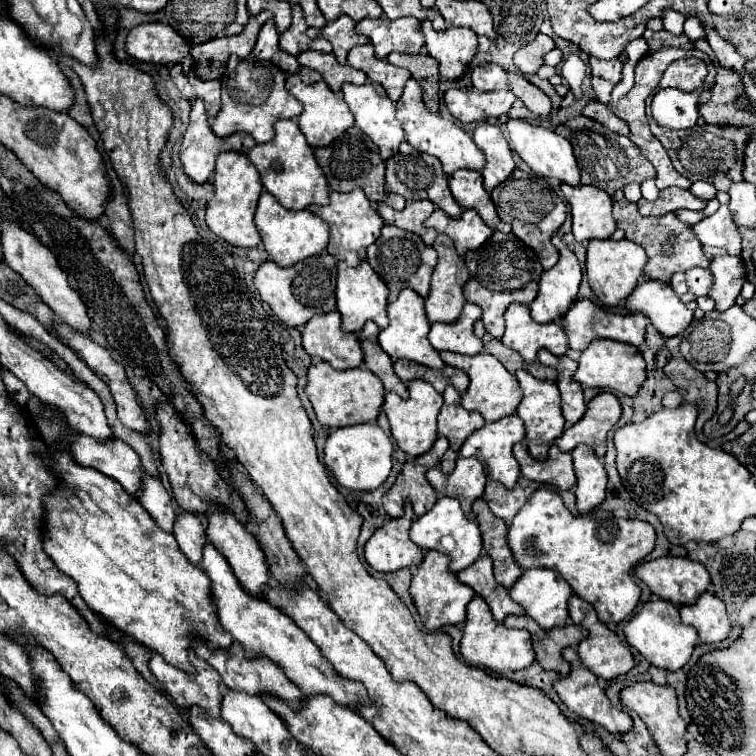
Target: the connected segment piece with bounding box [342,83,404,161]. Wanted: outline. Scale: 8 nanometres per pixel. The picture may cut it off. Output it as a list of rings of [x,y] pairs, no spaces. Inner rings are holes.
[[[352,83],[342,85],[344,101],[348,103],[350,111],[356,117],[356,125],[378,145],[382,159],[390,159],[394,153],[398,153],[398,145],[404,141],[404,129],[400,121],[396,119],[396,103],[386,97],[386,91],[378,83],[364,83],[360,87]]]

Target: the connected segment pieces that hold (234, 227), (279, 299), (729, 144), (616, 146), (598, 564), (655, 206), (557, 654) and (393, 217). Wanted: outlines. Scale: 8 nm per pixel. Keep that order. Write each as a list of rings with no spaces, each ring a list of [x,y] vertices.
[[[238,151],[220,153],[212,175],[212,185],[216,193],[206,207],[206,225],[210,227],[210,231],[232,245],[256,247],[260,243],[260,235],[254,225],[254,211],[264,187],[254,163],[248,159],[246,153],[238,153]]]
[[[320,253],[314,257],[308,257],[304,261],[298,261],[292,267],[278,267],[274,261],[264,261],[260,269],[254,275],[254,285],[266,301],[272,311],[278,315],[278,319],[288,327],[300,327],[314,315],[324,315],[336,309],[336,269],[338,261],[330,253]]]
[[[650,115],[650,129],[654,137],[660,139],[664,145],[666,153],[672,159],[674,169],[688,177],[692,183],[694,181],[708,181],[712,183],[718,191],[728,191],[732,183],[742,181],[742,163],[744,163],[744,147],[746,147],[746,137],[740,133],[736,127],[720,127],[720,125],[696,125],[694,129],[688,131],[674,131],[660,127],[652,115]]]
[[[580,115],[564,125],[558,125],[556,129],[562,137],[566,137],[572,147],[578,161],[578,167],[582,171],[582,185],[594,185],[604,189],[608,195],[614,195],[618,189],[624,189],[628,183],[642,183],[644,179],[654,179],[654,167],[642,153],[638,153],[638,147],[624,135],[618,135],[604,125],[598,125],[596,121]]]
[[[548,487],[536,489],[508,527],[508,545],[516,563],[522,569],[546,567],[560,573],[568,581],[572,591],[596,609],[602,623],[620,623],[636,609],[640,601],[640,587],[632,577],[632,567],[654,549],[654,537],[654,527],[640,519],[618,519],[602,509],[588,515],[572,515],[564,507],[562,497]]]
[[[670,187],[670,189],[660,191],[660,197],[652,203],[648,203],[646,199],[638,201],[638,211],[642,215],[666,215],[666,213],[672,213],[676,209],[702,211],[704,207],[706,207],[704,199],[698,199],[690,191],[678,189],[678,187]]]
[[[510,615],[504,619],[504,625],[512,627],[512,629],[528,629],[532,635],[534,651],[536,651],[536,661],[544,669],[550,669],[550,671],[556,671],[562,675],[568,673],[568,663],[564,663],[564,659],[562,659],[562,649],[570,647],[574,643],[580,643],[588,636],[587,630],[574,623],[568,623],[566,627],[556,627],[556,629],[544,631],[538,627],[538,623],[534,619],[530,619],[526,615],[522,615],[522,617]]]
[[[408,201],[402,211],[396,211],[386,203],[378,203],[378,213],[386,223],[420,235],[426,245],[432,245],[436,239],[436,231],[424,227],[424,221],[432,215],[432,211],[434,205],[430,201]]]

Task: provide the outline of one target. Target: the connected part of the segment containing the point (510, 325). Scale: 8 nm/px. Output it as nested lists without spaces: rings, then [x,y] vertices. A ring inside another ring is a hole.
[[[514,303],[504,313],[506,331],[502,341],[518,351],[528,363],[536,361],[538,349],[546,347],[554,355],[564,355],[568,349],[568,337],[558,323],[536,323],[530,317],[530,311],[522,303]]]

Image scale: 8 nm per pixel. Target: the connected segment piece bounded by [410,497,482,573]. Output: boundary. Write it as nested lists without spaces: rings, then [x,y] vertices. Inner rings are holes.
[[[440,497],[436,501],[436,505],[426,515],[414,519],[412,529],[410,529],[410,539],[422,549],[436,550],[448,554],[450,571],[454,571],[454,573],[472,565],[482,553],[482,539],[480,539],[478,525],[474,521],[466,519],[466,515],[460,509],[460,501],[450,499],[450,497]]]

